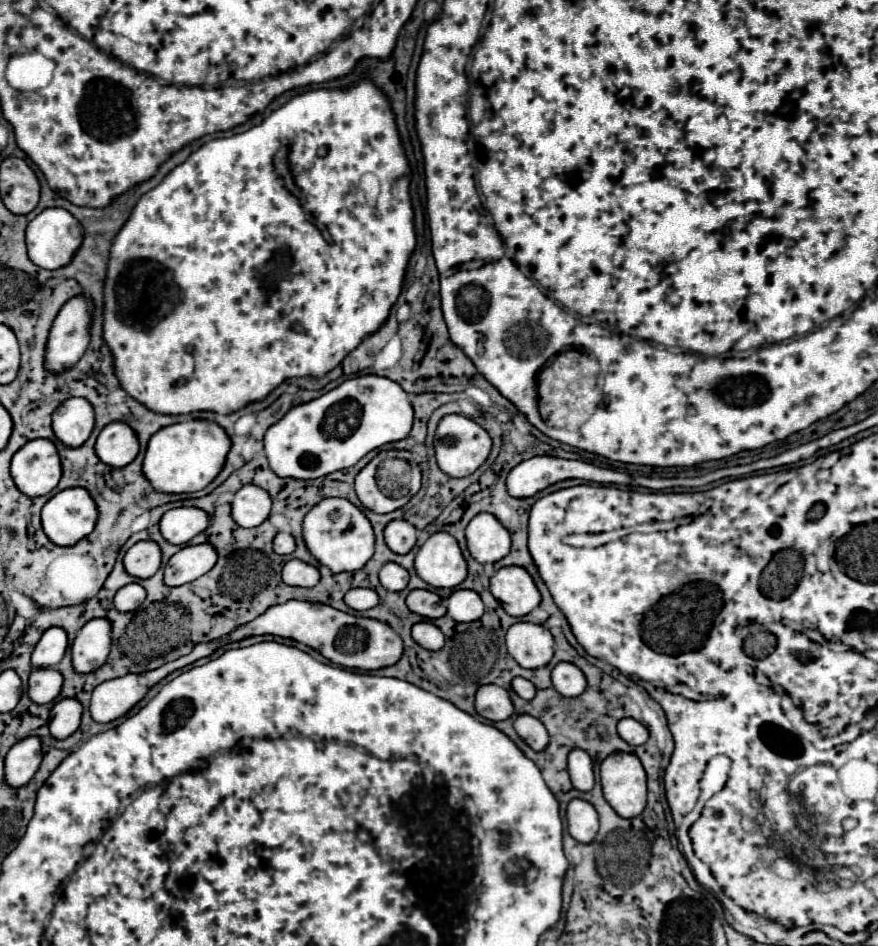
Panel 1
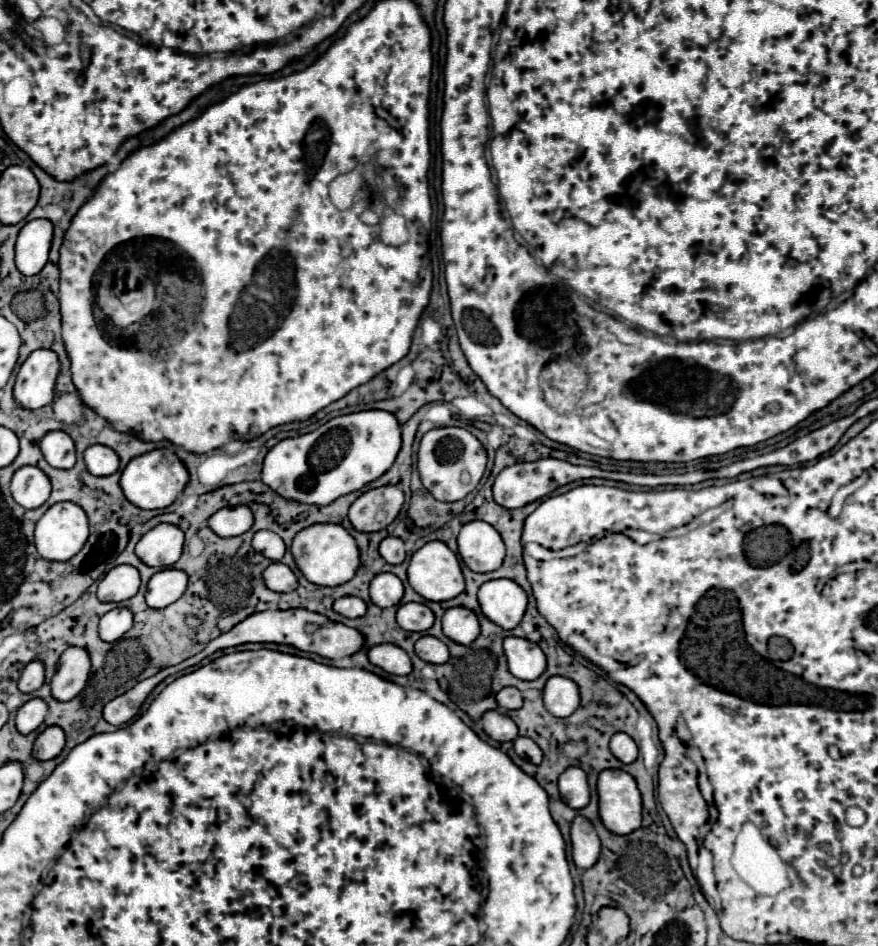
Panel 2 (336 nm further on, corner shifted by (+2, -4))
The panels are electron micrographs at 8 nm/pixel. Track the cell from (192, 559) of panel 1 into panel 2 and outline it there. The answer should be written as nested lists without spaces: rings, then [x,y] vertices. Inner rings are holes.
[[[164,568],[150,578],[146,604],[150,608],[166,608],[184,594],[186,586],[188,586],[186,572],[176,570],[176,568]]]

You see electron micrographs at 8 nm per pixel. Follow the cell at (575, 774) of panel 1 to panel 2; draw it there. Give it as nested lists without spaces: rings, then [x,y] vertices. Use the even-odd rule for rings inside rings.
[[[566,768],[558,778],[558,788],[562,800],[570,808],[584,808],[590,800],[590,788],[586,780],[586,772],[582,768]]]

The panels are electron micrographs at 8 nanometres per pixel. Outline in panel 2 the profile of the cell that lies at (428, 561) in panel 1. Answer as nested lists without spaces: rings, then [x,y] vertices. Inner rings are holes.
[[[440,540],[424,544],[410,558],[410,586],[426,600],[442,602],[464,590],[464,576],[456,554]]]

